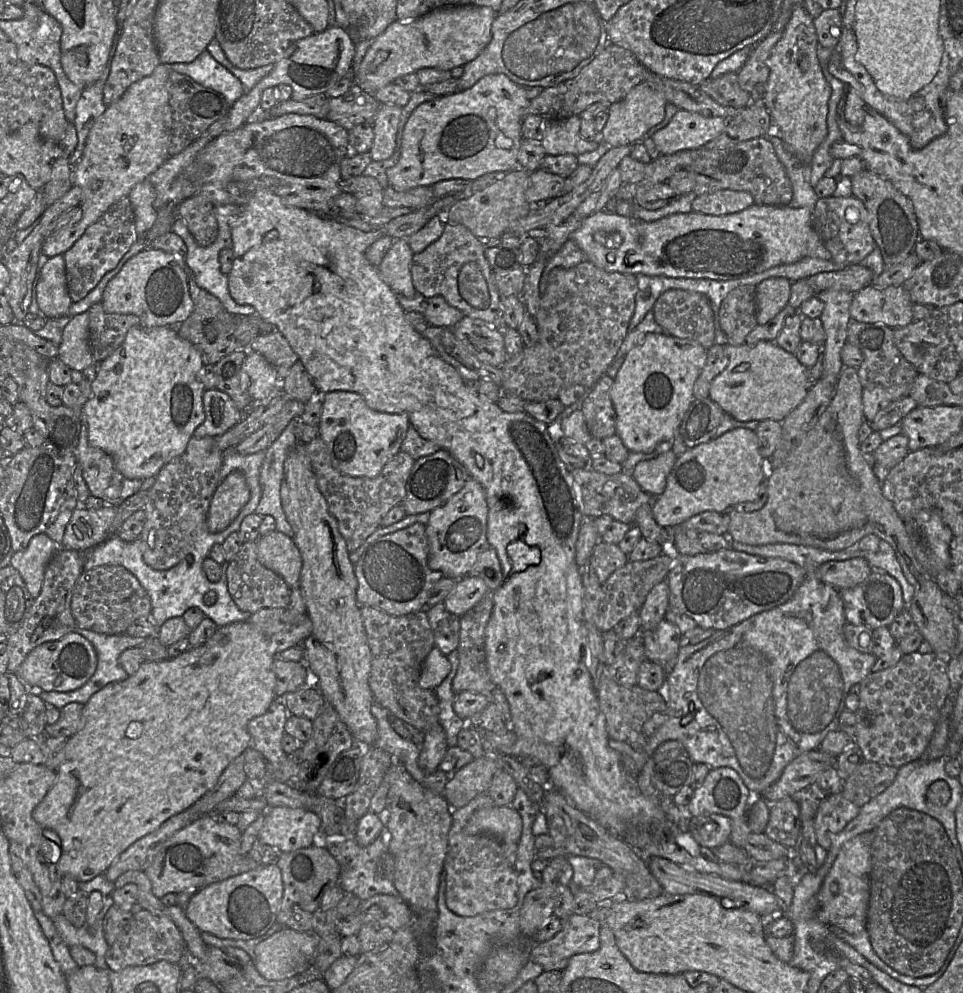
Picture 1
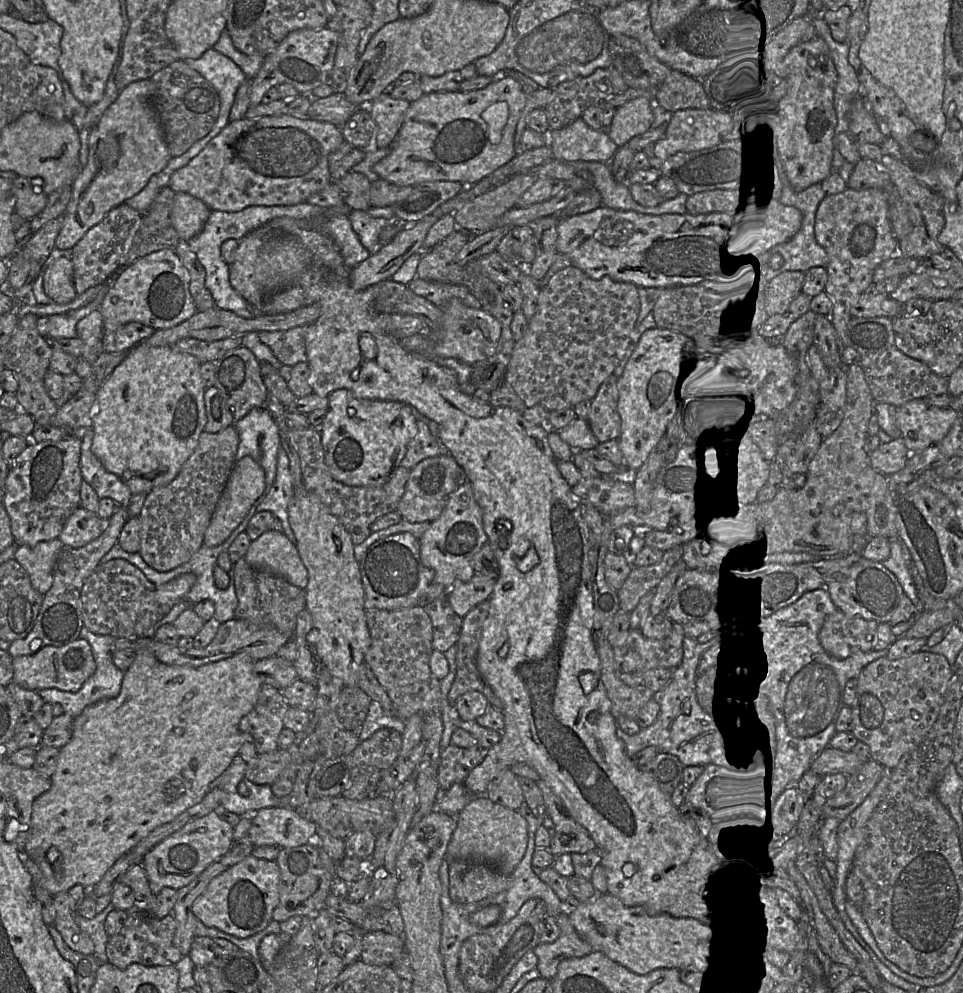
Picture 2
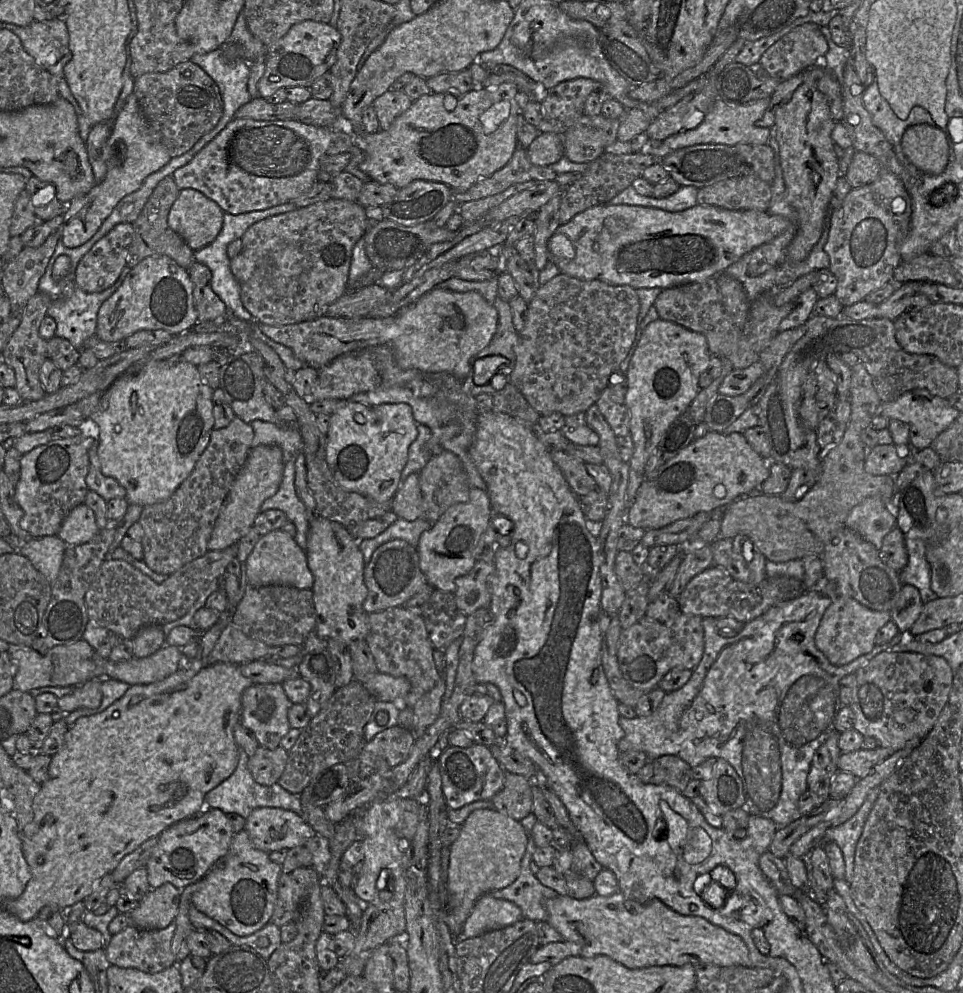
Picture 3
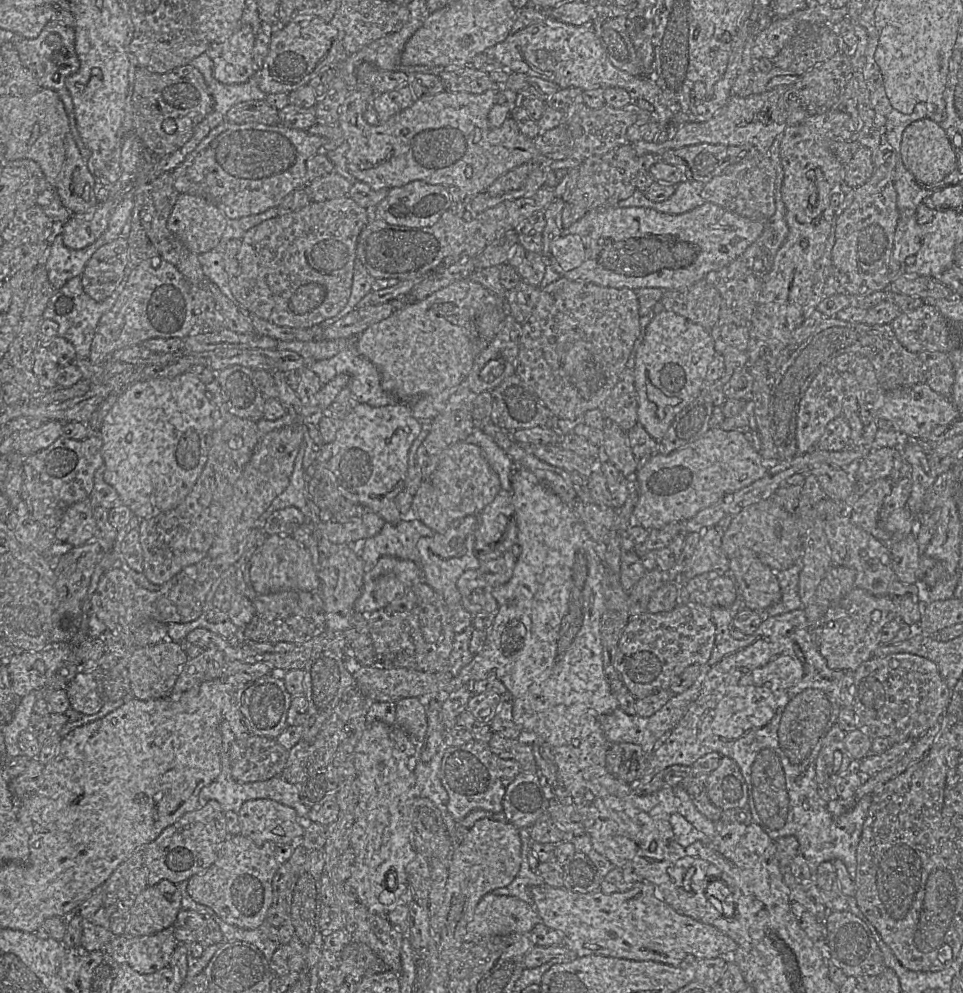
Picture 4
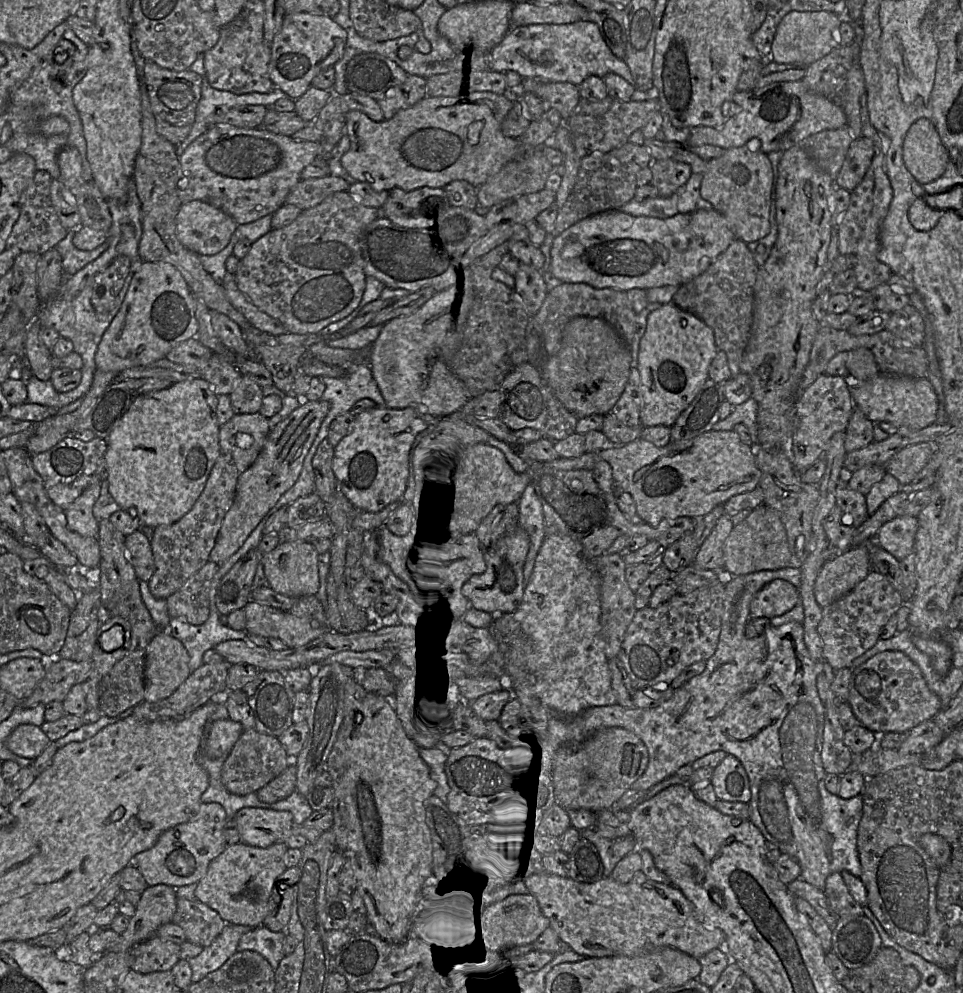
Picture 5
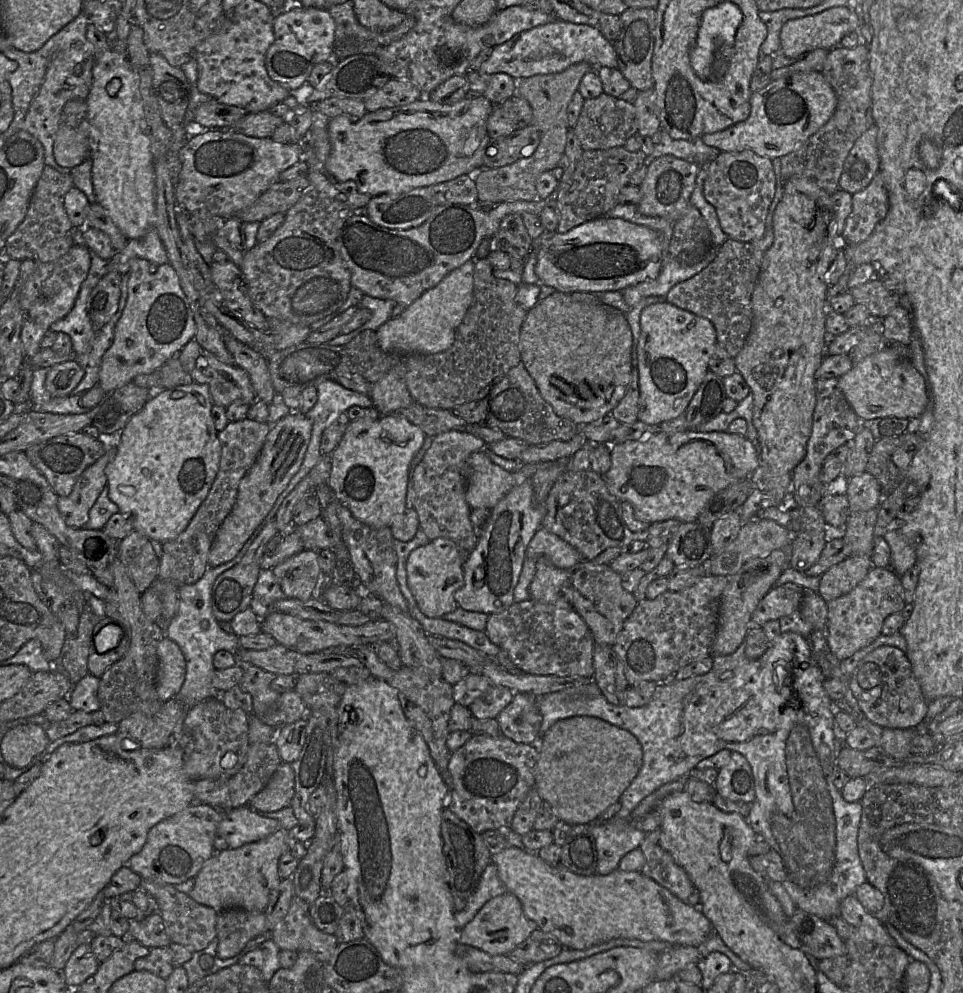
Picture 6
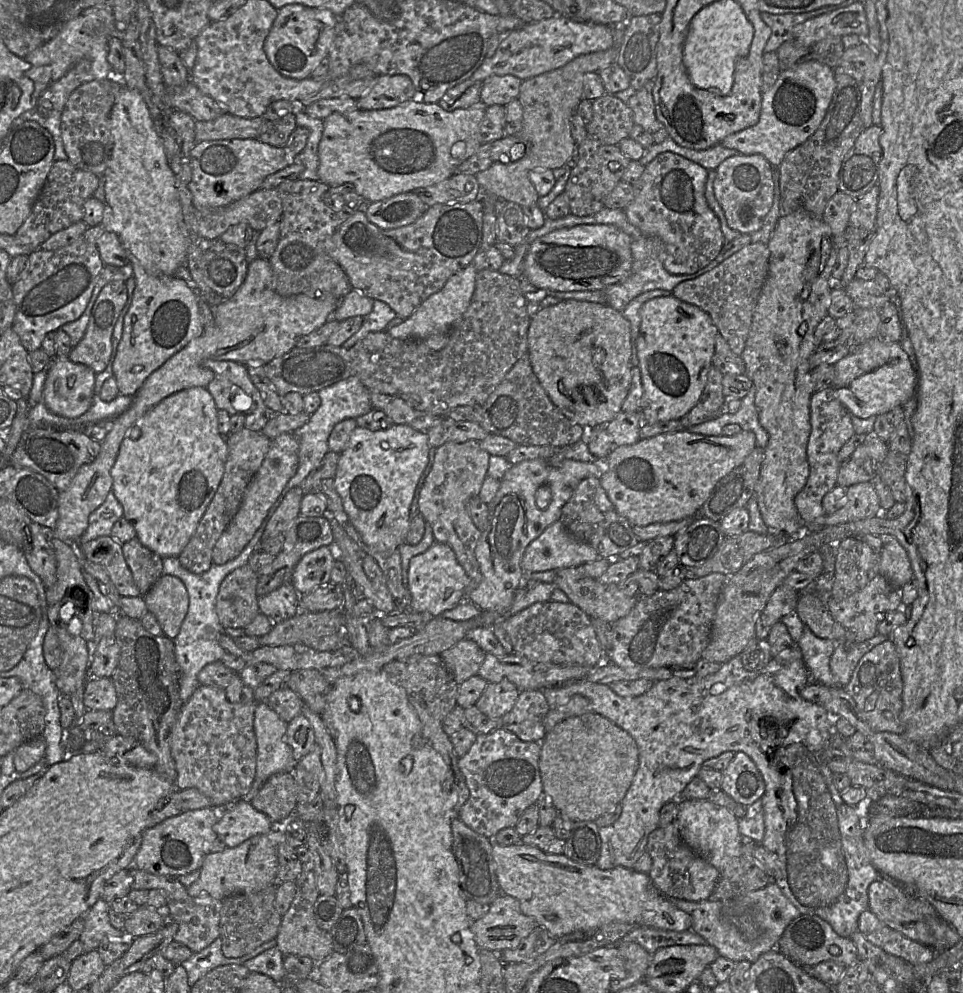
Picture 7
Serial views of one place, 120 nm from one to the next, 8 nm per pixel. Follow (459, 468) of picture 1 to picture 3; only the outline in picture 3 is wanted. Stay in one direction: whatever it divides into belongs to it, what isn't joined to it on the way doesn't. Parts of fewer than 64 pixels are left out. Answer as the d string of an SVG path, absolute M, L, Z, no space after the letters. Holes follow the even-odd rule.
M410 474L392 500L392 511L398 518L414 521L424 518L424 500L420 488L420 474Z

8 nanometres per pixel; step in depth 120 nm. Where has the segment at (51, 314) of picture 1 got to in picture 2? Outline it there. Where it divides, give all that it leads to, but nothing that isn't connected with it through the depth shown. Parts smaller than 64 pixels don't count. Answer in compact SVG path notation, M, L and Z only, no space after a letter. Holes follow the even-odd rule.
M61 256L47 268L43 289L57 304L67 304L76 298L73 264L68 257Z

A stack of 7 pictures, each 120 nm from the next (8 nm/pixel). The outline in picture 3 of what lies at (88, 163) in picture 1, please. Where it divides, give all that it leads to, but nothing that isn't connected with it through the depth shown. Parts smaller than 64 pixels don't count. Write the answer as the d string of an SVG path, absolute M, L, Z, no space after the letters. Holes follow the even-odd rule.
M131 93L117 115L111 134L104 147L107 173L89 192L65 204L66 210L61 225L61 240L68 248L76 248L87 242L101 227L118 202L136 191L145 178L164 167L172 158L158 139L158 134L143 117L137 98Z

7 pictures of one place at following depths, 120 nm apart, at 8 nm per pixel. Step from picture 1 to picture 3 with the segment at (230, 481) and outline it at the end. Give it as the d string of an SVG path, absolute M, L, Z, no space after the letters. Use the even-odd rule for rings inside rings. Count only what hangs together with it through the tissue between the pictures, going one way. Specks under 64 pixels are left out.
M258 445L251 448L226 497L207 544L208 551L219 551L237 544L253 527L261 505L278 491L283 479L283 451L277 445Z

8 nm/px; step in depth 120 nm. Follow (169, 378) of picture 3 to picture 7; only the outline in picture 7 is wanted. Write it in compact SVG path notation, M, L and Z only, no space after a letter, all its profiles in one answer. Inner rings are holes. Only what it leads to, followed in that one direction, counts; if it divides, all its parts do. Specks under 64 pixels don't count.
M197 386L176 392L164 398L161 402L147 411L140 419L138 419L136 426L127 432L126 437L121 443L117 459L111 469L111 476L113 478L112 491L123 506L123 517L125 517L134 526L137 538L142 545L163 558L178 557L180 555L190 541L191 537L194 535L203 514L221 483L225 472L227 456L228 445L226 437L222 436L218 430L218 408L213 396L206 387Z

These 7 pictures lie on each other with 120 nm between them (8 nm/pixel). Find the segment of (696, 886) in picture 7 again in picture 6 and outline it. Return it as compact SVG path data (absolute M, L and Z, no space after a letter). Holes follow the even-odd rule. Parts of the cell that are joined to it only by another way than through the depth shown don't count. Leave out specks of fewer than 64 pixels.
M659 829L647 833L639 847L645 856L641 873L667 888L685 904L698 905L700 903L698 889L671 854L660 846L660 833Z

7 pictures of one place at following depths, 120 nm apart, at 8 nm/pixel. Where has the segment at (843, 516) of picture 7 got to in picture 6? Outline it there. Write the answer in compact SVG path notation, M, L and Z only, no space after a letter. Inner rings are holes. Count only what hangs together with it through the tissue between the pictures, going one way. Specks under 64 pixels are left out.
M867 471L849 479L845 495L851 512L878 508L884 497L878 481Z

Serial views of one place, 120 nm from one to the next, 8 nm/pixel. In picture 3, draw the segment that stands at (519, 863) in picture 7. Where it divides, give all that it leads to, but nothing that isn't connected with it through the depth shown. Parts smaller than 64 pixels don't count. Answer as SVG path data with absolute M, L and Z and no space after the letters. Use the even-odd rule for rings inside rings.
M620 891L610 896L595 894L586 899L558 895L548 899L545 908L548 913L547 922L561 934L563 939L577 943L581 948L580 956L584 958L604 955L629 969L683 966L687 963L710 963L720 968L735 965L752 966L748 947L740 936L727 932L703 917L681 915L656 898L647 903L639 903L626 898Z

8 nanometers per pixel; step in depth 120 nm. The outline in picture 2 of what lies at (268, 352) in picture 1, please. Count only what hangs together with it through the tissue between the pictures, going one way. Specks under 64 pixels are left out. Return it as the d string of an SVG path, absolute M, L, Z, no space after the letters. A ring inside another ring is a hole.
M301 325L289 330L260 331L258 336L281 364L292 367L297 363L307 362L306 329L307 325Z

